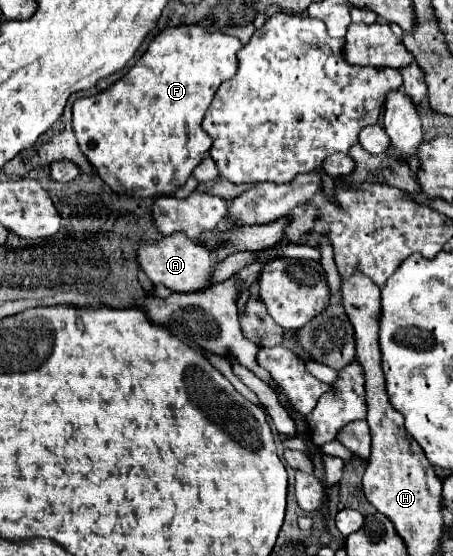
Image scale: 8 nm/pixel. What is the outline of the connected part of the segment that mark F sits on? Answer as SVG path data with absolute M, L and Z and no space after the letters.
M201 26L165 28L119 82L97 96L79 98L73 104L73 132L79 148L113 192L135 198L173 196L187 182L193 168L211 148L211 138L201 128L201 122L217 88L235 76L241 46L239 38L221 32L207 34Z

